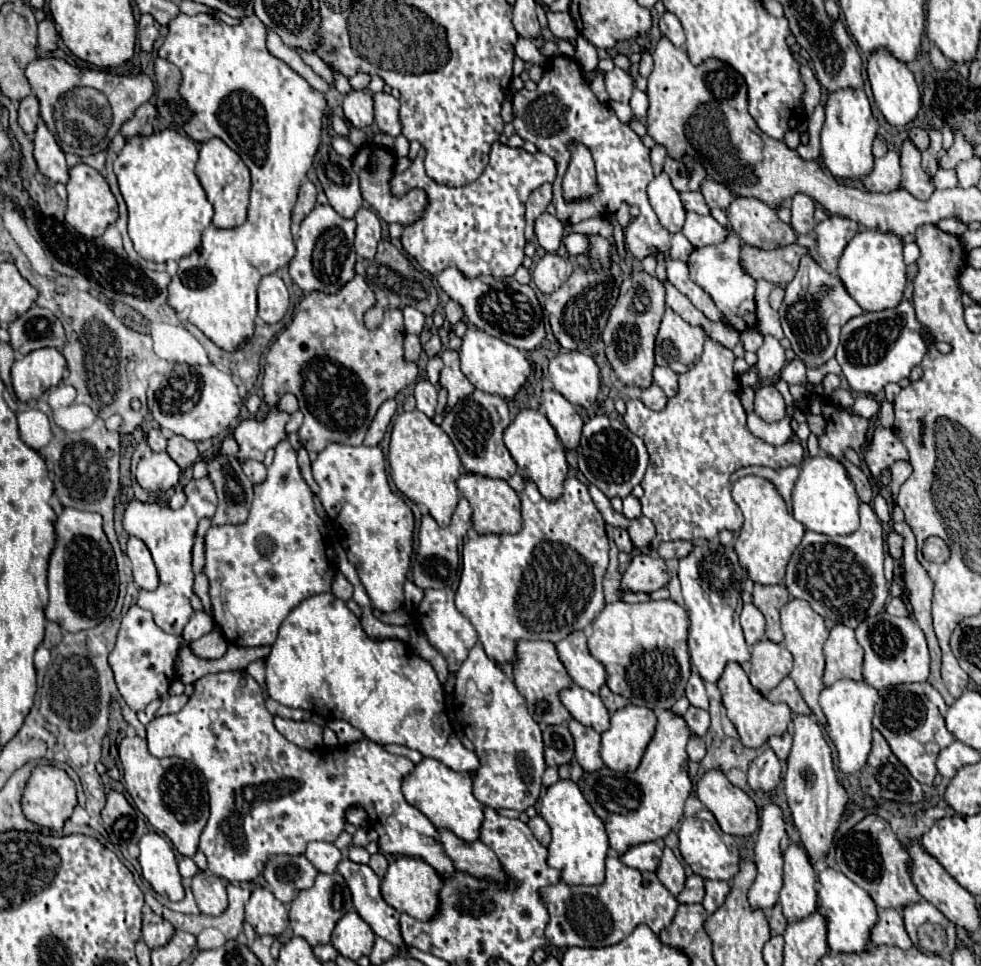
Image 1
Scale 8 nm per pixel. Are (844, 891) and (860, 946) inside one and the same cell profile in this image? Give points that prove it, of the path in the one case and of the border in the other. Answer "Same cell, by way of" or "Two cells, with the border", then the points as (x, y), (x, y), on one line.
Same cell, by way of (850, 933)

